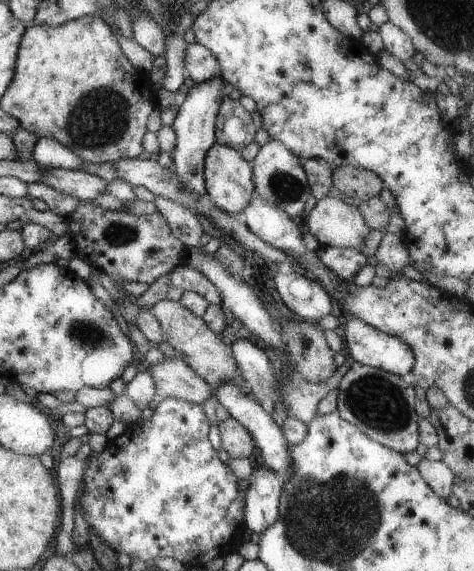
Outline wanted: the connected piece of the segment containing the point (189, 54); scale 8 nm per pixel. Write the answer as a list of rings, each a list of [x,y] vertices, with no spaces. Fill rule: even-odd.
[[[199,42],[187,44],[184,57],[184,70],[195,84],[209,81],[219,76],[220,67],[212,51]]]

